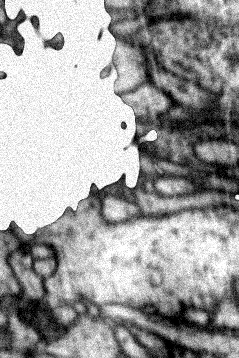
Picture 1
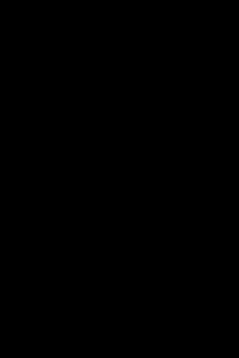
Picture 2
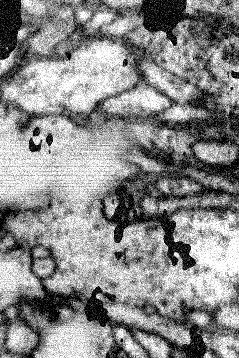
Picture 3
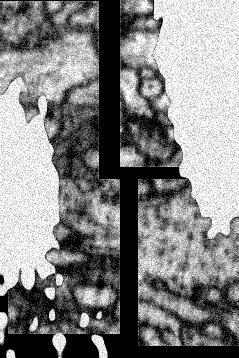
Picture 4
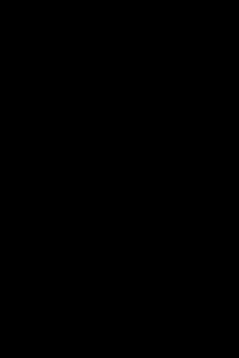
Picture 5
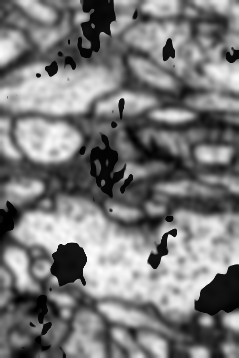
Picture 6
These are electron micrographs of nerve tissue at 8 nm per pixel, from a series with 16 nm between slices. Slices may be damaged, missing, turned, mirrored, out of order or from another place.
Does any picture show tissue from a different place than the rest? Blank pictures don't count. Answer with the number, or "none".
none

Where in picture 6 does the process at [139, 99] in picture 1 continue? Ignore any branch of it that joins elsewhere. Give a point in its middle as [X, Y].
[130, 104]

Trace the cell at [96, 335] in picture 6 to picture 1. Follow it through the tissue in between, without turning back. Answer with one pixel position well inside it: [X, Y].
[93, 342]

